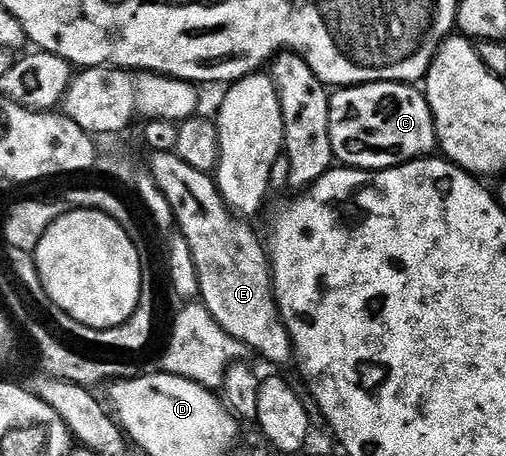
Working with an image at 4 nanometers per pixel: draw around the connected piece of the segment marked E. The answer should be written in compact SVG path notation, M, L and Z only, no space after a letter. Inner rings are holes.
M156 153L151 158L150 170L157 187L172 206L179 234L189 243L203 305L230 337L248 346L249 352L257 351L266 362L280 367L291 364L294 359L292 339L276 306L270 256L262 239L244 224L247 222L233 214L209 172L192 168L176 153Z

